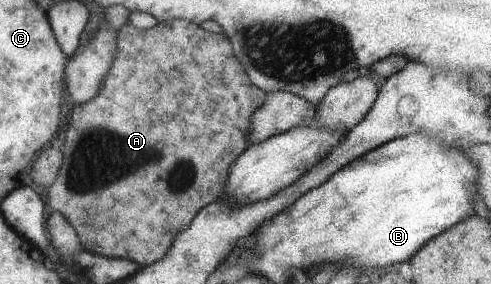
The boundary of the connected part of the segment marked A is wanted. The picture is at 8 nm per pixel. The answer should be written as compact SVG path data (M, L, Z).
M169 20L159 22L151 29L141 29L132 22L126 22L119 28L118 35L119 53L116 56L116 62L112 64L112 74L108 74L106 86L103 86L104 92L102 94L100 92L98 98L92 98L86 104L76 105L78 110L74 112L74 120L70 120L72 126L68 130L68 138L62 150L64 164L62 164L56 182L48 188L48 204L54 211L62 212L68 217L69 222L77 229L86 251L93 251L97 255L105 255L108 258L130 259L140 264L141 267L145 267L166 256L168 249L175 241L176 234L188 228L205 206L225 198L225 188L232 165L250 145L249 132L252 126L252 115L267 101L268 92L252 82L243 62L236 58L232 42L226 34L212 34L204 30L202 26L196 26L188 20Z

